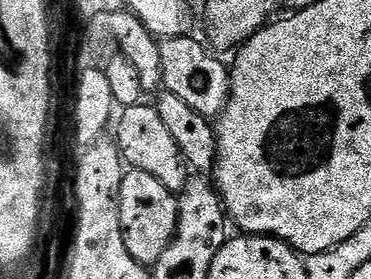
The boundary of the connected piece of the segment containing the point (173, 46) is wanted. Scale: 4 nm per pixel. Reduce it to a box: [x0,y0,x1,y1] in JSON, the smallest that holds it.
[161,35,230,117]

